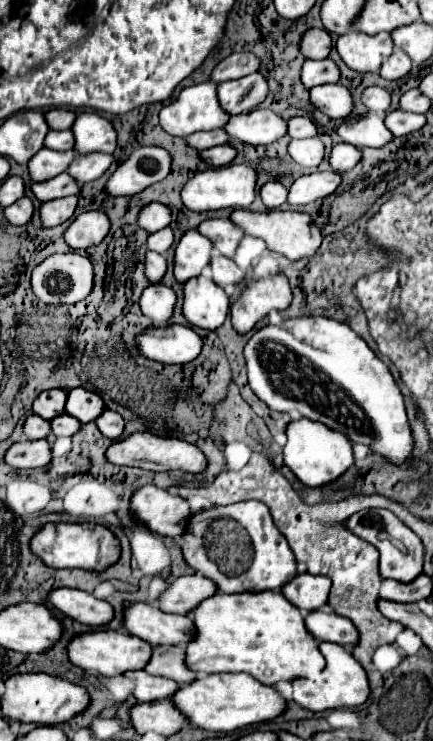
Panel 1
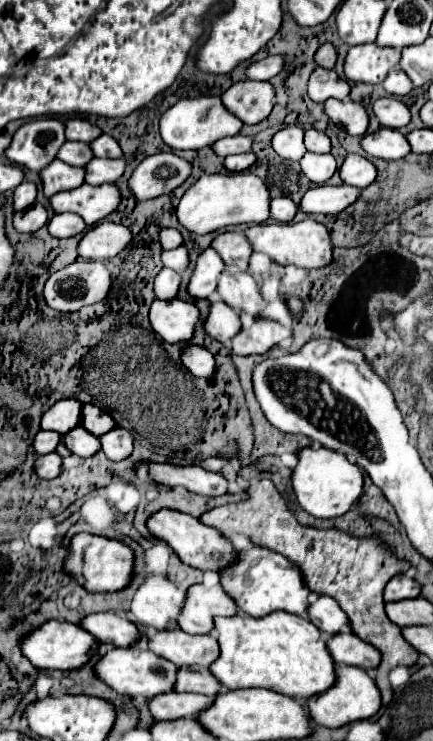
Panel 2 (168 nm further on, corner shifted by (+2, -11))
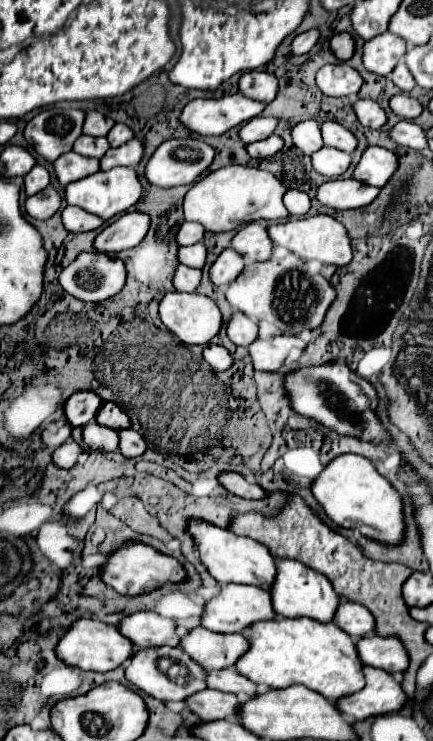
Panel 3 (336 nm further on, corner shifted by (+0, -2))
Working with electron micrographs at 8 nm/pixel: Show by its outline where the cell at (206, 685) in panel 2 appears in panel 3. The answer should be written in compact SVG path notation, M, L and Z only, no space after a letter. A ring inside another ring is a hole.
M234 668L206 672L206 686L220 690L220 692L232 692L240 700L246 700L256 694L256 684L252 684L250 680L240 676Z

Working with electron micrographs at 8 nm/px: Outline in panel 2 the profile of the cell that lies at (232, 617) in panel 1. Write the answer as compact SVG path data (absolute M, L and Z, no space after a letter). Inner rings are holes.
M274 611L272 615L266 615L264 619L252 619L248 615L216 617L216 633L220 643L220 659L212 663L210 671L216 675L216 679L222 683L224 689L262 687L262 689L270 689L282 695L300 697L308 701L312 695L320 695L336 683L334 659L326 647L326 635L300 615Z

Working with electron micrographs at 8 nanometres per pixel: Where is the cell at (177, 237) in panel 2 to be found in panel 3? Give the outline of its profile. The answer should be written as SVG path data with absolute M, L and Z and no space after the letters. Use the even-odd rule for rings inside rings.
M184 222L176 234L176 242L180 246L190 246L194 242L200 242L204 236L204 226L198 222Z

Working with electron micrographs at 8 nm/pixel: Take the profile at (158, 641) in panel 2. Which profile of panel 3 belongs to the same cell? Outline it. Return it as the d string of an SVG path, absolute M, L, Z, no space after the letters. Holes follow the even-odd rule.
M194 628L180 638L180 648L206 670L234 666L246 652L248 642L242 634L218 634L206 628Z

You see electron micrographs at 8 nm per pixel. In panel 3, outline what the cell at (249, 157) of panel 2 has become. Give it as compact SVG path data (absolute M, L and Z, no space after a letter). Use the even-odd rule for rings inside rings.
M270 136L270 138L264 138L264 140L258 140L258 142L252 142L246 146L246 152L250 154L250 158L270 158L272 154L276 154L280 148L282 148L282 140L278 136Z

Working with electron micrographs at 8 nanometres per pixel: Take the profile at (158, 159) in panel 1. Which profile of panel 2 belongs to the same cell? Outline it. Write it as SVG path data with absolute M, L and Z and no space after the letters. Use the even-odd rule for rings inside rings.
M156 153L146 157L130 177L130 189L136 199L152 199L172 193L192 173L192 163L174 153Z

